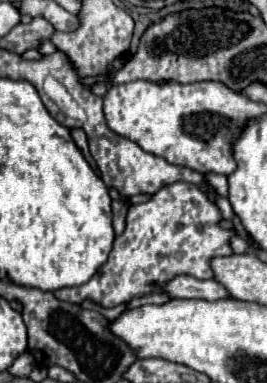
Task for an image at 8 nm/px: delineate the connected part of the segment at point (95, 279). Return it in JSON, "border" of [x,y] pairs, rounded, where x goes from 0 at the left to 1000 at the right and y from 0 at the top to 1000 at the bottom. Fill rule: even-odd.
{"border":[[[704,475],[629,480],[569,507],[562,522],[479,543],[464,606],[427,621],[397,689],[382,689],[322,742],[225,752],[202,773],[270,794],[345,783],[382,804],[427,804],[509,773],[607,768],[622,736],[674,715],[779,731],[801,721],[787,679],[876,663],[861,627],[884,606],[831,595],[824,580],[831,559],[816,538],[742,486]]]}

